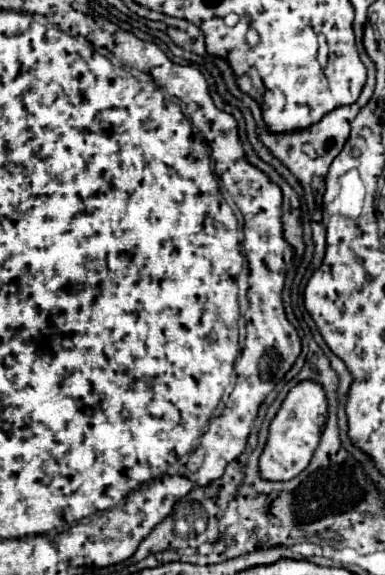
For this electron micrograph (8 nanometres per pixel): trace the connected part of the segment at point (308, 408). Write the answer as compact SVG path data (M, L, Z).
M300 381L298 385L294 385L286 395L280 411L272 419L270 437L260 455L262 477L270 481L288 481L298 473L302 473L308 467L320 443L326 417L328 417L328 399L324 387L318 381Z

